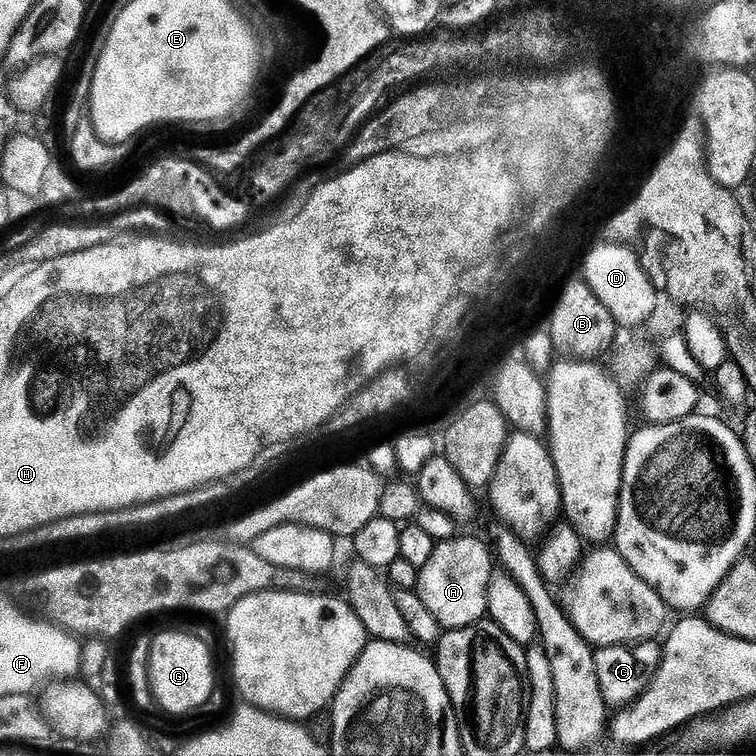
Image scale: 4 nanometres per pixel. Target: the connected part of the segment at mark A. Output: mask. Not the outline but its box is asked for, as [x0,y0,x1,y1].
[418,534,493,629]

